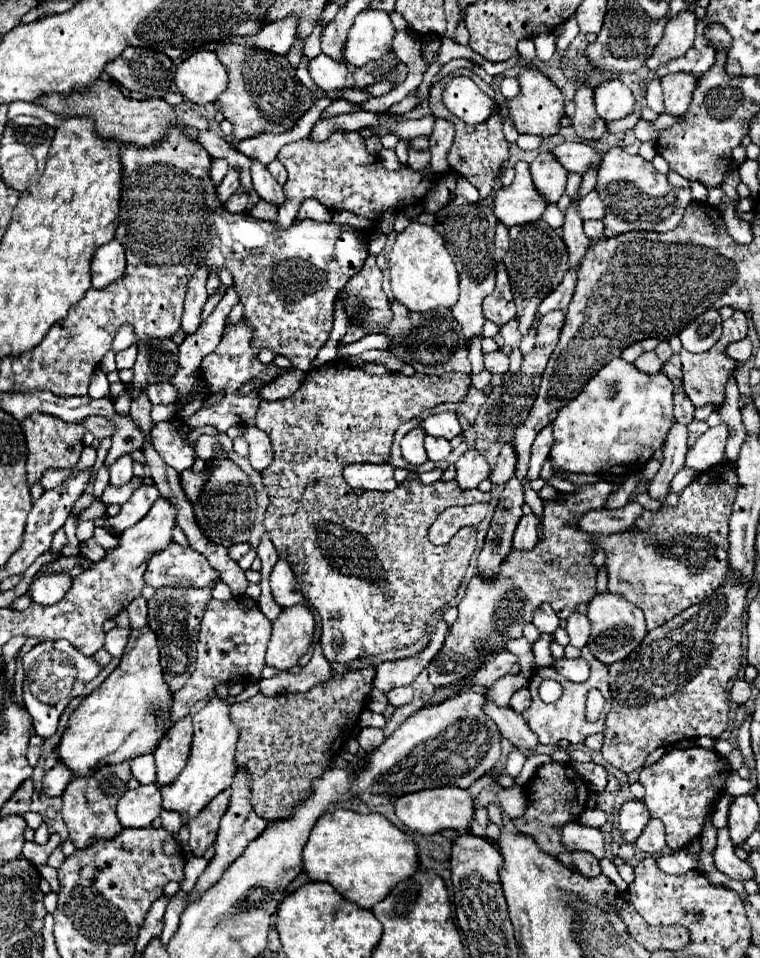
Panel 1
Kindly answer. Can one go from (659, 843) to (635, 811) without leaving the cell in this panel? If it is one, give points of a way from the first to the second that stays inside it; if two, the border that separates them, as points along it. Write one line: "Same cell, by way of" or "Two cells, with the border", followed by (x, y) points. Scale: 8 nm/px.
Two cells, with the border (634, 844), (652, 818)

